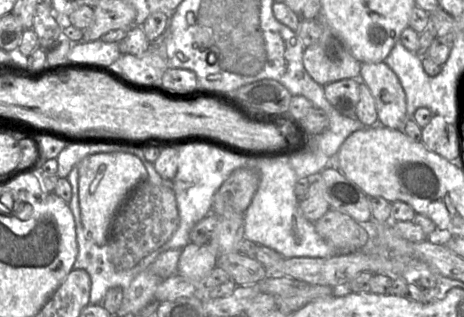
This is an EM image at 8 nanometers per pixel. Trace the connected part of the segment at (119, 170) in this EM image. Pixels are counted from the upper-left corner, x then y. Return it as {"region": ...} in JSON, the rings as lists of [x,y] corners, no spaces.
{"region":[[[124,152],[97,153],[86,156],[78,164],[79,205],[83,227],[97,245],[105,245],[110,239],[112,221],[131,190],[147,180],[148,173],[142,161]]]}

